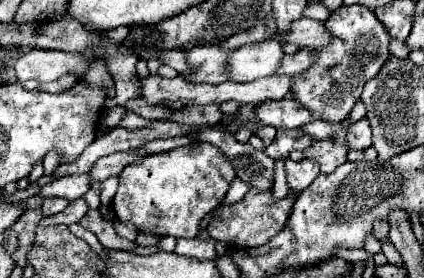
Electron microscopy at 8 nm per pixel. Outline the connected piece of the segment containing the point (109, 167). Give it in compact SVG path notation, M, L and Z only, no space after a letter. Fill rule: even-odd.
M138 148L138 150L132 150L132 152L116 152L116 154L110 154L106 158L100 158L94 168L90 170L90 176L92 180L106 180L110 176L120 176L120 170L128 164L134 164L134 162L140 162L142 158L146 158L146 150Z

